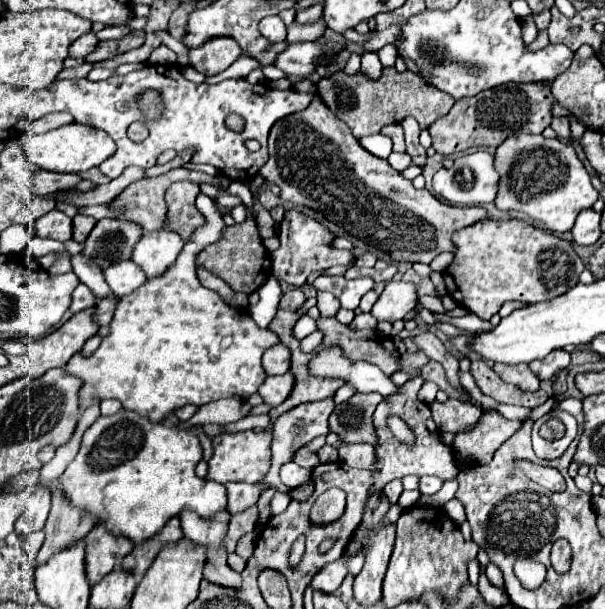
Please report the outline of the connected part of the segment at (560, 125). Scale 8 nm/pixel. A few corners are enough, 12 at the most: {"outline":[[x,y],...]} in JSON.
{"outline":[[553,118],[557,138],[573,142],[569,120]]}

